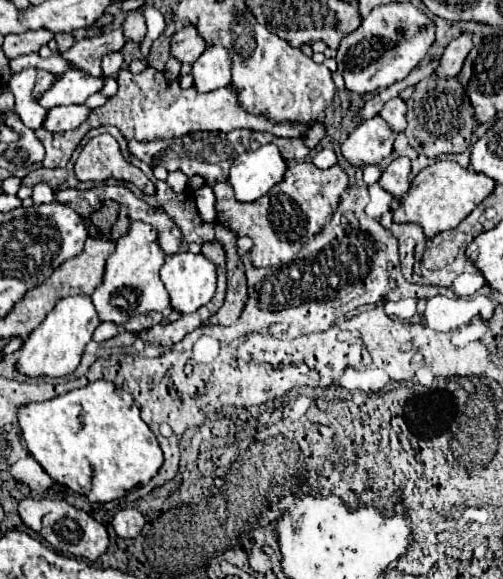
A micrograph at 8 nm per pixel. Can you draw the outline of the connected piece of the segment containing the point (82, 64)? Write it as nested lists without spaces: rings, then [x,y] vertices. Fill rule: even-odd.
[[[113,29],[109,33],[101,33],[97,37],[87,37],[77,41],[73,47],[63,51],[61,57],[67,59],[71,67],[97,77],[101,75],[101,69],[99,69],[101,57],[105,57],[107,53],[119,51],[125,43],[127,39],[123,35],[123,29]]]

